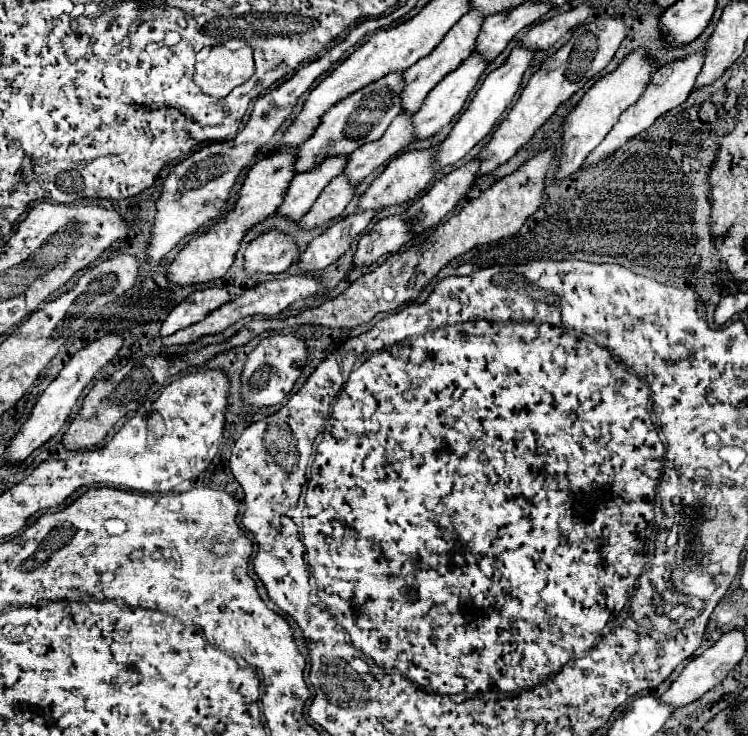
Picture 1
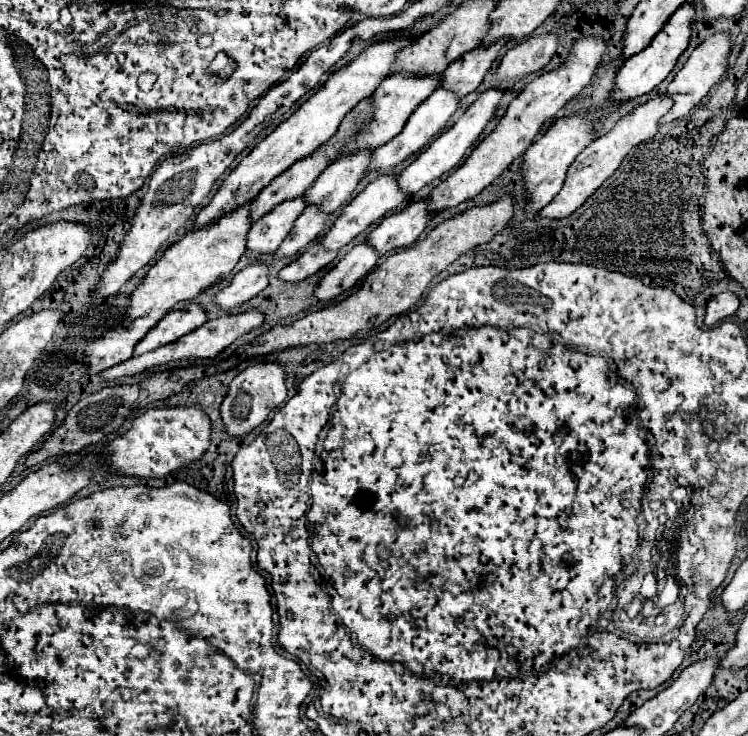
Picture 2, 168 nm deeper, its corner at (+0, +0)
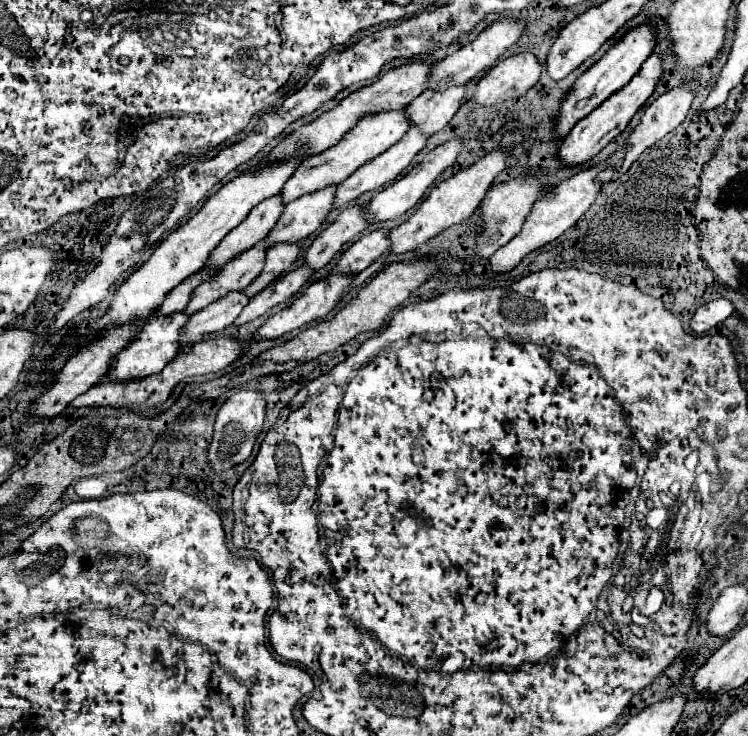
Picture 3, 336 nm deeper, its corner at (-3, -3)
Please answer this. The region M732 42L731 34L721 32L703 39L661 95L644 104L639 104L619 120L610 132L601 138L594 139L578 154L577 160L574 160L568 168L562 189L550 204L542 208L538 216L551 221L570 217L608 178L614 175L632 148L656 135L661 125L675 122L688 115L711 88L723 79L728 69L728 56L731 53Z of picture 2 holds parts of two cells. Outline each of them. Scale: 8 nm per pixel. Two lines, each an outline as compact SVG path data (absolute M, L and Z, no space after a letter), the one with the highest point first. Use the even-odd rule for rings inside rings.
M719 32L703 39L701 44L694 49L684 67L679 70L674 79L668 84L668 88L662 93L671 98L672 108L659 121L660 126L675 122L675 120L688 115L711 88L723 79L723 75L728 69L728 56L731 53L732 42L731 34Z
M661 94L644 104L639 104L631 110L627 116L619 120L616 126L605 134L605 136L594 139L590 145L586 146L586 148L578 154L577 160L574 160L573 164L570 165L562 189L560 189L556 197L551 200L550 204L542 208L538 216L541 219L556 221L570 217L573 212L581 208L581 206L588 201L588 198L590 198L608 178L614 175L614 172L622 165L622 161L626 158L626 155L630 153L632 148L656 135L660 127L659 121L667 114L670 108L672 108L671 98Z

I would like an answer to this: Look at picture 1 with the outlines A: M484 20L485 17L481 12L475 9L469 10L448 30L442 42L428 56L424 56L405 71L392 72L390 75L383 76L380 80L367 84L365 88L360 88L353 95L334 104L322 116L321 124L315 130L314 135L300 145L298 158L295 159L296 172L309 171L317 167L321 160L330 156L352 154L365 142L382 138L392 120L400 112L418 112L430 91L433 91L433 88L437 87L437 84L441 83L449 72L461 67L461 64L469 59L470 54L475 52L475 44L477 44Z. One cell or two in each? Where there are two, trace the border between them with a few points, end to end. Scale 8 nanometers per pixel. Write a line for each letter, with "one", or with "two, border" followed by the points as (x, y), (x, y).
A: two, border (404, 71), (402, 78), (405, 84), (400, 94), (401, 108), (403, 110)

